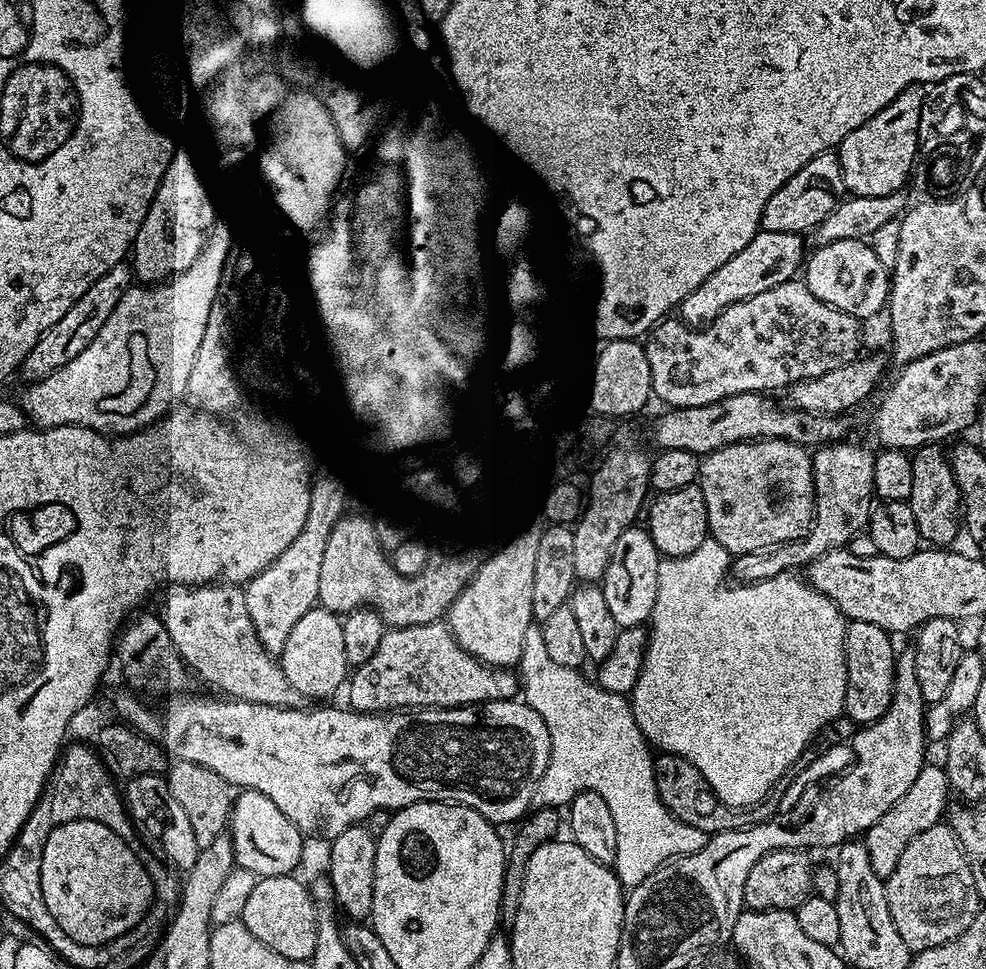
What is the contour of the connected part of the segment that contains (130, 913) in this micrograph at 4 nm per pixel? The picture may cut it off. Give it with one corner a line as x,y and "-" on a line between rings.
75,820
55,825
42,855
41,884
47,909
58,926
62,926
66,934
80,944
108,944
111,940
125,936
148,915
154,904
152,880
142,862
133,854
130,846
126,846
126,842
114,834
114,830
93,820

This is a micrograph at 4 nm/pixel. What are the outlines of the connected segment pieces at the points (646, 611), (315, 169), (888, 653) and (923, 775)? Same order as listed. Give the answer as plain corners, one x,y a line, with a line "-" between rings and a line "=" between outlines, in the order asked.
644,526
627,528
618,538
618,546
612,555
610,566
606,570
602,587
606,606
614,614
617,629
638,628
647,625
652,618
652,611
658,598
658,574
660,573
661,555
652,541
652,534
=
293,91
271,114
270,122
272,129
260,152
260,176
272,195
271,207
283,217
289,229
312,232
333,211
332,199
344,176
349,153
319,95
=
848,620
844,630
844,653
846,654
846,698
843,715
857,726
872,724
886,710
894,694
896,658
898,648
892,645
893,637
870,622
=
925,763
914,786
910,786
910,790
906,790
906,794
898,798
896,805
886,814
882,814
882,818
878,818
878,822
874,822
874,826
868,829
862,842
868,847
870,866
874,866
873,873
878,874
880,880
885,881
890,874
894,874
894,866
898,866
902,850
906,850
906,846
910,846
910,842
914,842
914,838
918,838
922,830
930,830
930,826
945,819
946,809
949,807
948,796
950,797
948,773
939,763

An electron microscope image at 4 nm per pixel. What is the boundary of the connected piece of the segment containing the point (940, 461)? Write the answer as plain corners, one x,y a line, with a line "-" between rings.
939,443
925,444
923,448
915,449
911,457
914,483
910,486
910,498
906,503
914,510
914,522
918,522
918,534
925,545
947,549
956,540
956,535
962,532
962,501
960,487
954,478
952,462
947,451
943,452

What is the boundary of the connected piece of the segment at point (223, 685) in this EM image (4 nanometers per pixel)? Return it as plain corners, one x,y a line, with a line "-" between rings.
213,582
210,584
201,584
199,586
172,586
167,589
168,593
164,596
164,605
158,609
158,615
164,621
164,629
166,634
170,634
170,642
174,642
176,652
180,655
180,659
184,661
189,669
192,668
209,684
212,688
217,688
217,693
223,694
225,697
233,700
245,700
246,702
254,702
262,706
272,706
274,708
296,708
303,709
306,704
306,698
302,694
298,694
298,690
294,690
294,686
290,686
290,678
286,678
286,674
280,669
279,663
273,657
265,652
263,646
258,642
258,636
254,634
254,624
250,622
250,614
246,614
246,598
243,591
237,585
231,582

